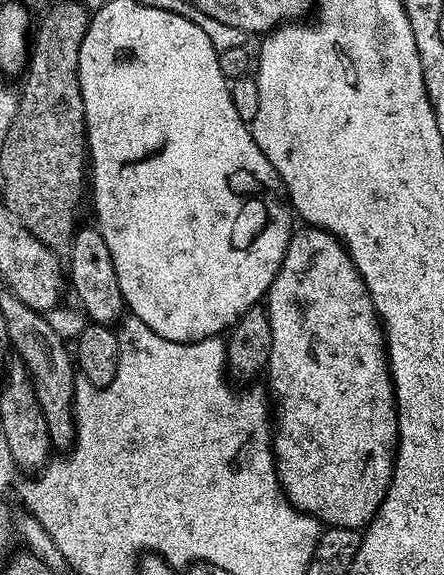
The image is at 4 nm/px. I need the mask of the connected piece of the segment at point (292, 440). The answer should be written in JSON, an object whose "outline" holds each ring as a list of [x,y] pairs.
{"outline":[[[302,226],[302,229],[300,229],[300,230],[299,230],[299,232],[298,232],[298,229],[297,229],[297,231],[295,231],[295,232],[294,232],[294,233],[293,233],[293,235],[291,235],[291,237],[290,237],[290,241],[289,241],[289,242],[288,242],[288,250],[287,250],[287,251],[286,251],[286,253],[285,253],[285,254],[284,254],[284,258],[283,258],[283,259],[282,259],[282,265],[281,265],[281,266],[280,266],[280,270],[279,270],[279,271],[278,271],[278,273],[277,273],[277,274],[276,274],[276,278],[275,278],[275,279],[274,279],[274,281],[273,281],[273,282],[272,282],[272,286],[271,286],[271,287],[270,287],[270,290],[269,290],[269,293],[268,293],[268,301],[269,301],[269,300],[270,300],[270,304],[269,304],[269,303],[268,303],[268,311],[269,311],[269,314],[270,314],[270,321],[271,321],[271,322],[272,322],[272,354],[271,354],[271,355],[270,355],[270,362],[269,362],[269,365],[268,365],[268,373],[269,373],[269,372],[270,372],[270,388],[271,388],[271,389],[270,389],[270,388],[269,388],[269,391],[270,391],[270,392],[271,392],[271,393],[272,393],[272,396],[273,396],[273,392],[272,392],[272,391],[274,391],[274,396],[275,396],[275,398],[276,398],[276,399],[278,399],[278,412],[277,412],[277,408],[276,408],[276,437],[275,437],[275,451],[276,451],[276,458],[277,458],[277,461],[278,461],[278,464],[279,464],[279,467],[280,467],[280,469],[279,469],[279,479],[280,479],[280,480],[282,480],[282,482],[283,482],[283,487],[284,487],[284,490],[285,490],[285,492],[286,492],[286,494],[287,494],[287,495],[288,495],[288,496],[289,496],[289,497],[290,497],[290,501],[291,501],[291,503],[294,503],[294,504],[295,504],[295,505],[296,505],[296,506],[297,506],[297,507],[300,507],[300,508],[301,508],[301,509],[302,509],[302,510],[303,510],[303,511],[305,511],[305,512],[309,512],[309,513],[311,513],[311,514],[313,514],[313,515],[314,515],[314,516],[315,516],[315,517],[317,517],[317,519],[318,519],[318,520],[319,520],[319,521],[321,521],[321,523],[322,523],[322,524],[323,524],[323,525],[326,525],[326,526],[329,526],[329,527],[331,527],[331,528],[356,528],[356,529],[359,529],[359,530],[362,530],[362,529],[365,529],[365,527],[366,527],[366,525],[367,525],[367,524],[369,524],[369,523],[370,523],[370,521],[371,521],[371,520],[373,520],[373,518],[374,518],[374,515],[375,515],[375,514],[376,514],[376,513],[378,513],[378,511],[379,511],[379,510],[380,510],[380,506],[381,506],[381,505],[382,505],[382,503],[383,503],[383,502],[384,502],[384,498],[385,498],[385,497],[386,497],[386,491],[387,491],[387,490],[388,490],[388,489],[389,489],[389,488],[390,488],[390,480],[391,480],[391,478],[392,478],[392,477],[394,477],[394,454],[395,454],[395,451],[396,451],[396,445],[397,445],[397,443],[398,443],[398,419],[397,419],[397,409],[396,409],[396,408],[395,408],[395,407],[394,407],[394,399],[393,399],[393,389],[392,389],[392,385],[391,385],[391,382],[390,382],[390,380],[389,380],[389,373],[388,373],[388,361],[387,361],[387,359],[386,359],[386,357],[385,357],[385,355],[384,355],[384,334],[383,334],[383,332],[382,332],[382,330],[381,330],[381,329],[380,329],[380,324],[379,324],[379,321],[378,321],[378,320],[377,320],[377,319],[376,319],[376,313],[375,313],[375,311],[374,311],[374,306],[373,306],[373,304],[371,304],[371,303],[370,303],[370,296],[369,296],[369,295],[367,295],[367,293],[366,293],[366,288],[365,288],[365,285],[364,285],[364,284],[363,284],[363,283],[362,283],[362,280],[361,280],[361,277],[360,277],[360,276],[359,276],[359,275],[358,275],[358,272],[357,272],[357,271],[355,271],[355,269],[354,269],[354,268],[353,268],[353,261],[352,261],[352,260],[350,260],[350,258],[349,258],[349,253],[348,253],[348,252],[346,252],[346,250],[345,250],[345,249],[344,249],[344,248],[343,248],[343,247],[342,247],[342,246],[341,246],[341,245],[340,245],[340,244],[339,244],[339,243],[338,243],[338,242],[337,242],[337,241],[336,241],[336,240],[335,240],[335,239],[334,239],[334,238],[333,238],[333,237],[332,237],[332,236],[330,236],[330,234],[329,234],[329,233],[324,233],[324,232],[322,232],[322,230],[321,230],[321,229],[315,229],[315,228],[312,228],[312,227],[309,227],[309,226]]]}

